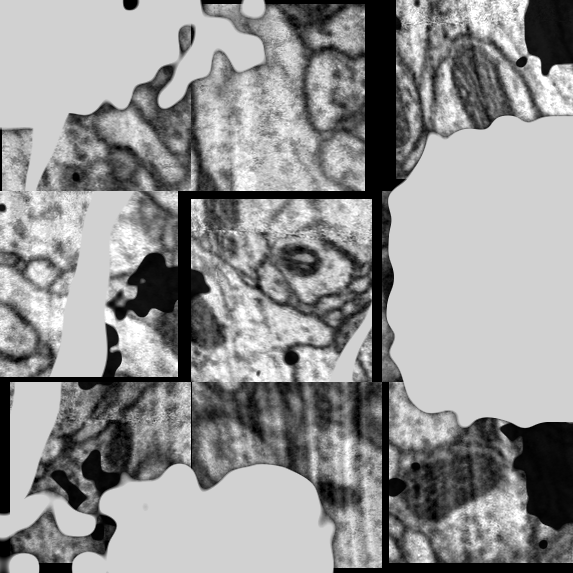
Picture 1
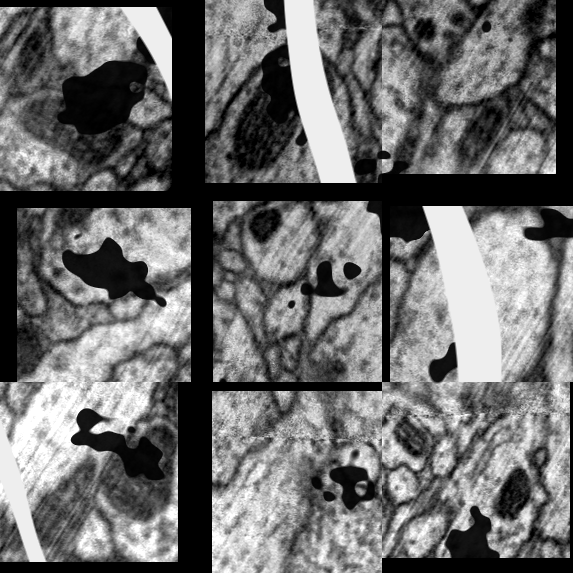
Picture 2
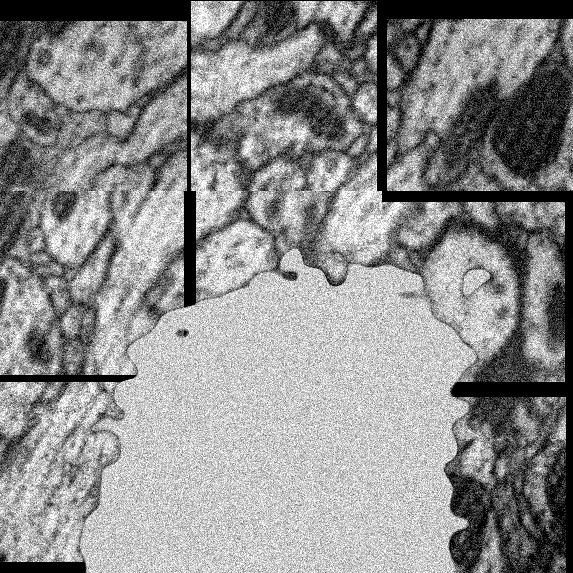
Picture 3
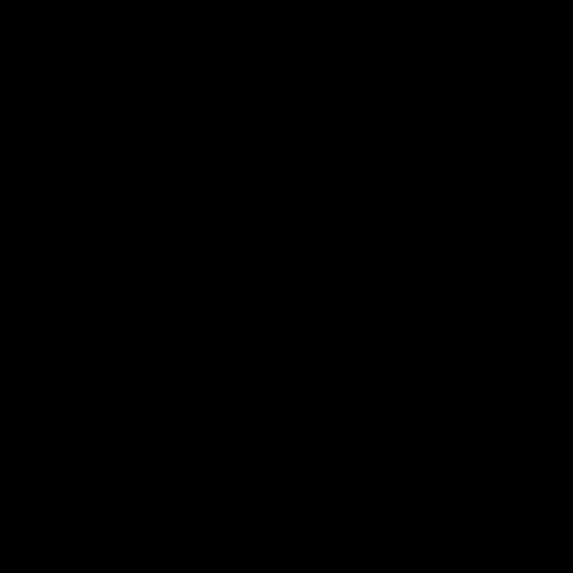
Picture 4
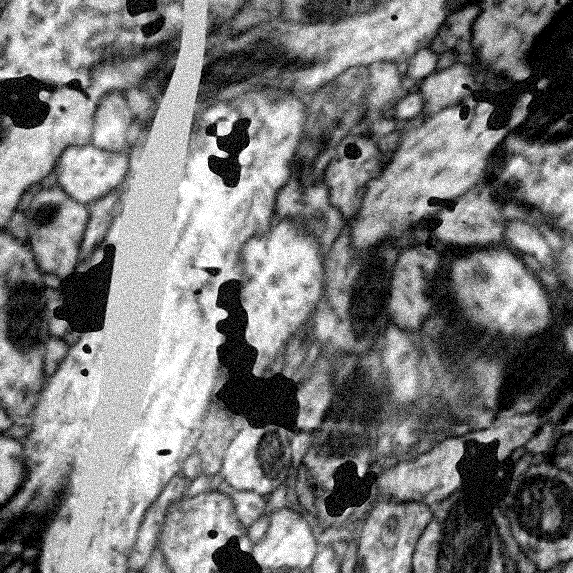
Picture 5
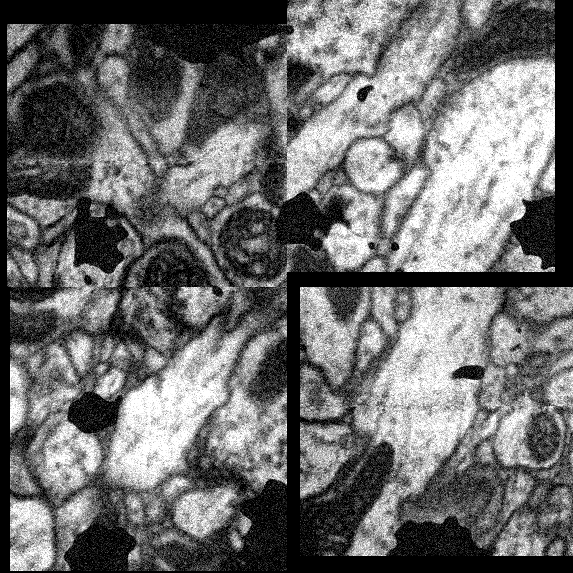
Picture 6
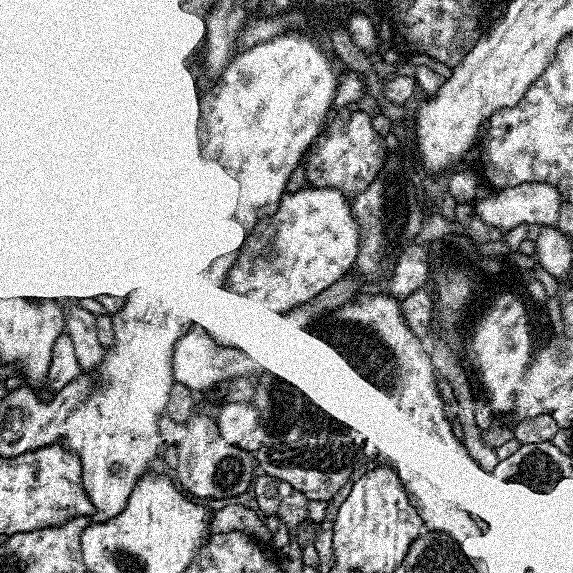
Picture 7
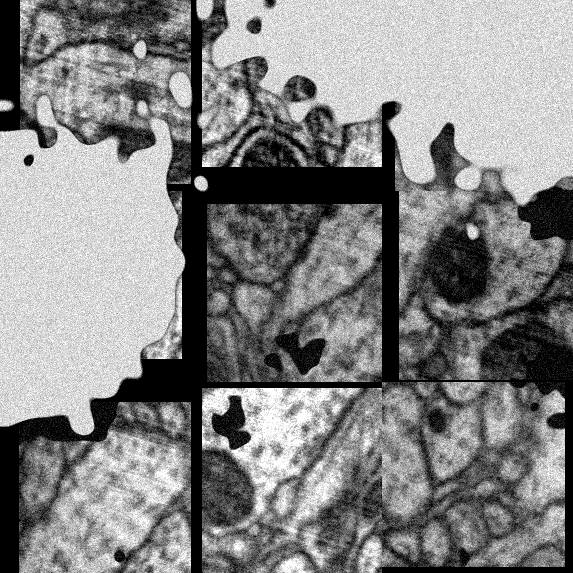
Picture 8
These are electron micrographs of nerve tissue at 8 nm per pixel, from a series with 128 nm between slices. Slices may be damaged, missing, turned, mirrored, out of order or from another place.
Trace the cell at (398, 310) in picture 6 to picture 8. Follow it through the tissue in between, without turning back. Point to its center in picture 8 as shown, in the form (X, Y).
(500, 520)

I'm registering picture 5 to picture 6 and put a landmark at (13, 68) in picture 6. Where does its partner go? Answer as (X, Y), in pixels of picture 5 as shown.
(307, 333)

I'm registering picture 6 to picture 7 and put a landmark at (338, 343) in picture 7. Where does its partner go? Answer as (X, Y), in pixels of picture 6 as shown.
(43, 100)

